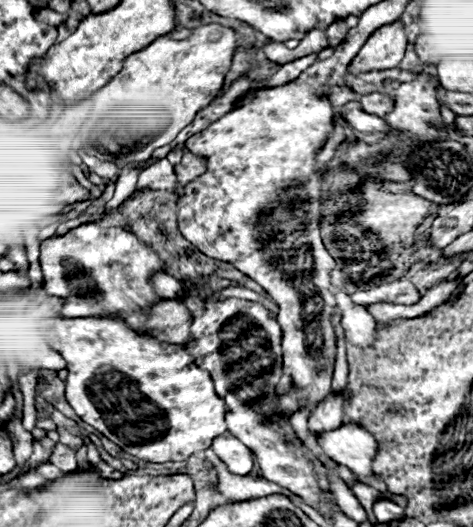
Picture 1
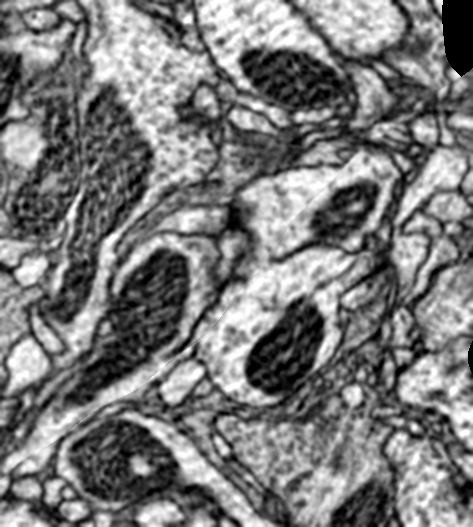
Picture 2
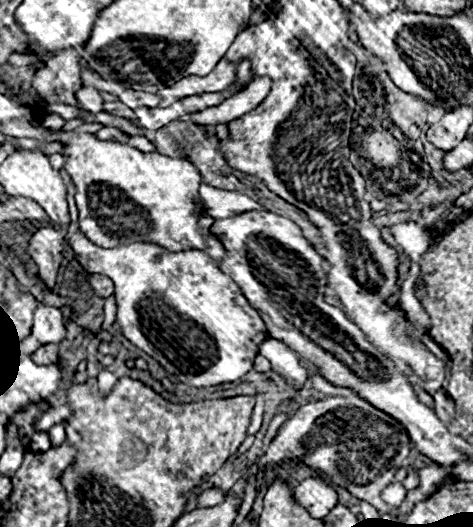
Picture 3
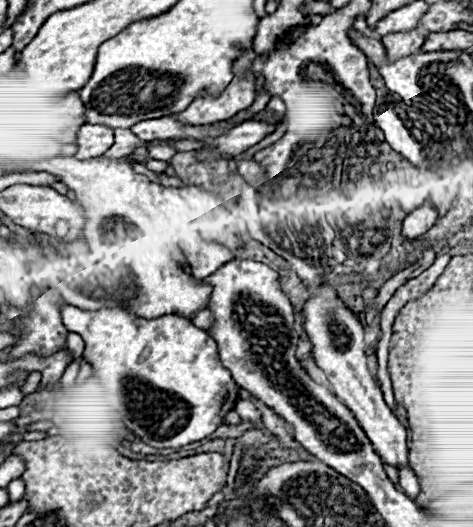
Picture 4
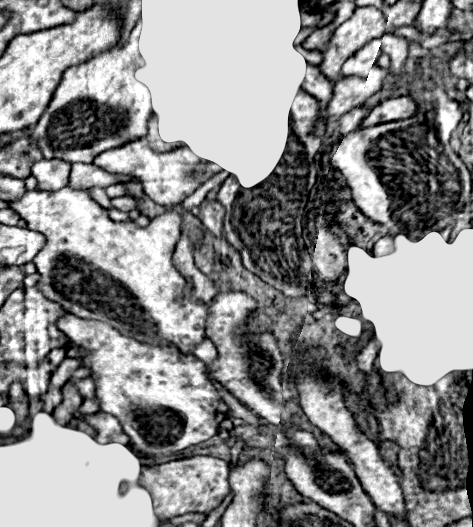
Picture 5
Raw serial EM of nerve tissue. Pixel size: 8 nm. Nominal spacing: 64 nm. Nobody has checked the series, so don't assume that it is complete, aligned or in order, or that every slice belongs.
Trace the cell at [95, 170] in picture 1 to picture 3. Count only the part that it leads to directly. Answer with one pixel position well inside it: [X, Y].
[147, 99]

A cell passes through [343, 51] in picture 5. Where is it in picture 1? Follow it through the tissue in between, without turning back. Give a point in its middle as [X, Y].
[384, 50]

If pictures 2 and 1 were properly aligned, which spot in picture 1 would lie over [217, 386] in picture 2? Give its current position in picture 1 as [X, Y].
[198, 450]

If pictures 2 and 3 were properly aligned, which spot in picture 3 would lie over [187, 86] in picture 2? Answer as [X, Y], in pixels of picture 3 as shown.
[257, 68]

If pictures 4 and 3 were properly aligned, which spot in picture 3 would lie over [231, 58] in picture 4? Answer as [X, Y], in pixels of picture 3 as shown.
[226, 32]

